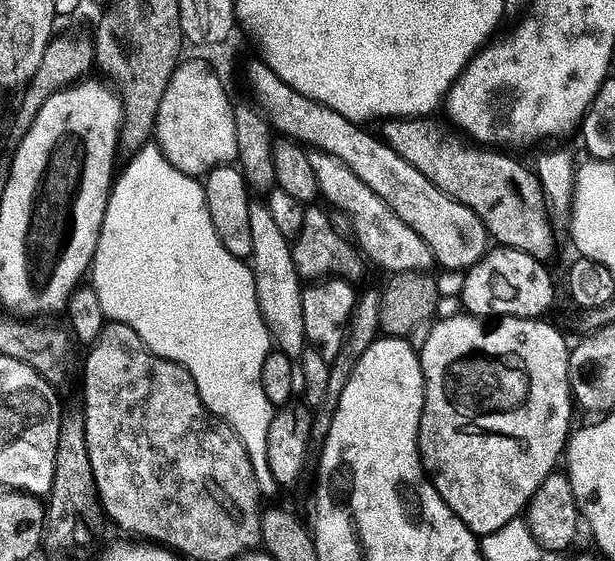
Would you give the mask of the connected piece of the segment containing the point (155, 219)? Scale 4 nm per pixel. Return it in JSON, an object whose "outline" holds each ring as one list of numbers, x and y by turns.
{"outline":[[149,144,145,146,134,157,131,157,129,162,130,164,126,170,124,171,123,169,121,171,112,187,111,200,108,201,107,206,106,220,100,233,100,243,96,249,96,259,92,262,92,269,90,271,90,279,92,278,92,281,90,281,90,286,95,290,98,300,101,301,101,308,103,308,108,320,121,322,130,328,134,328,134,332,138,332,140,341,153,354,157,354,159,358,176,362,182,368,186,368,186,372,190,372,204,407,214,417,222,419,242,440,242,444,252,461,252,467,259,482,261,495,268,498,268,496,274,493,279,493,280,490,274,474,270,470,269,461,269,435,274,408,270,404,270,400,266,400,266,392,262,388,262,364,266,364,268,355,273,353,274,341,271,331,268,330,267,324,264,323,262,312,259,310,255,276,252,267,247,261,232,256,226,250,225,245,222,244,222,240,219,239,218,232,215,231,214,222,210,216,210,208,207,206,205,187,193,175,182,173,178,168,174,168,174,164,166,161,159,145]]}

